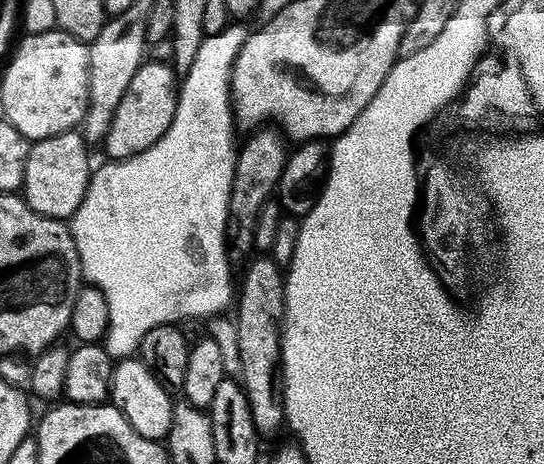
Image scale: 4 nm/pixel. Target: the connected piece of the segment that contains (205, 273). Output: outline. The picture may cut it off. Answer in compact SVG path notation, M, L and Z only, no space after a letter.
M231 23L224 31L220 31L216 35L203 36L200 51L196 51L196 59L192 63L192 67L181 78L180 88L177 90L178 106L168 131L164 131L164 135L160 135L160 139L156 139L156 143L152 143L152 147L148 147L148 151L140 151L140 155L132 155L123 161L107 160L106 165L100 166L99 169L97 166L90 174L90 186L86 192L86 198L80 203L80 207L74 212L73 217L69 218L70 233L74 236L76 251L82 264L83 278L93 288L102 292L104 299L108 299L109 332L122 337L121 356L123 358L130 359L137 354L144 335L148 335L148 331L152 331L152 327L172 325L186 317L209 319L226 311L229 305L231 308L236 289L232 281L230 285L232 262L226 252L226 222L230 215L230 188L234 178L236 122L230 99L230 72L234 66L236 55L242 50L242 45L248 36L248 29L242 25L245 24Z

